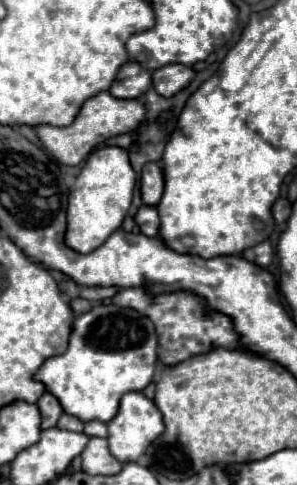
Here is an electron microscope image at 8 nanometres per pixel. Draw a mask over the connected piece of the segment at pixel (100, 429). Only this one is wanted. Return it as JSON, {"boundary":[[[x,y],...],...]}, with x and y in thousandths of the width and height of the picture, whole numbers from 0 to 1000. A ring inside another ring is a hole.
{"boundary":[[[306,866],[286,874],[286,887],[279,887],[293,899],[333,899],[333,903],[354,903],[360,899],[360,874],[354,870],[333,870],[333,866]]]}

